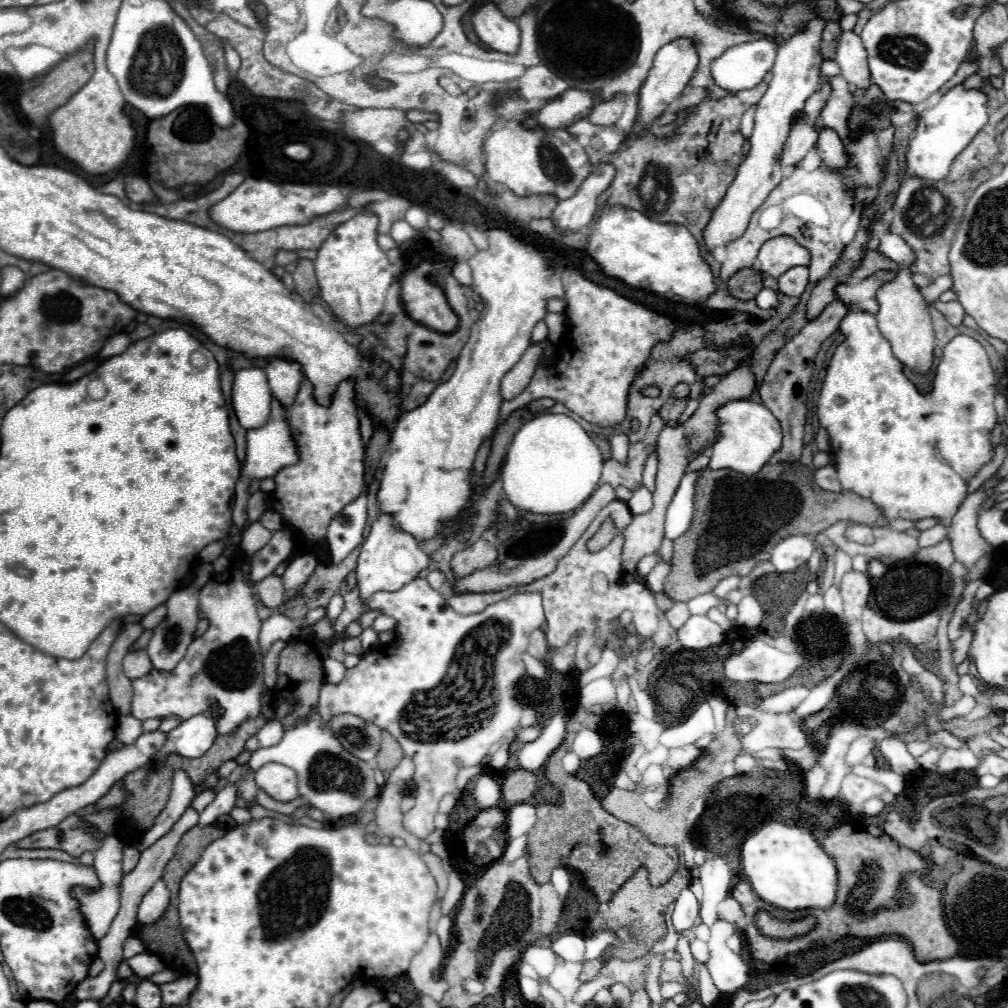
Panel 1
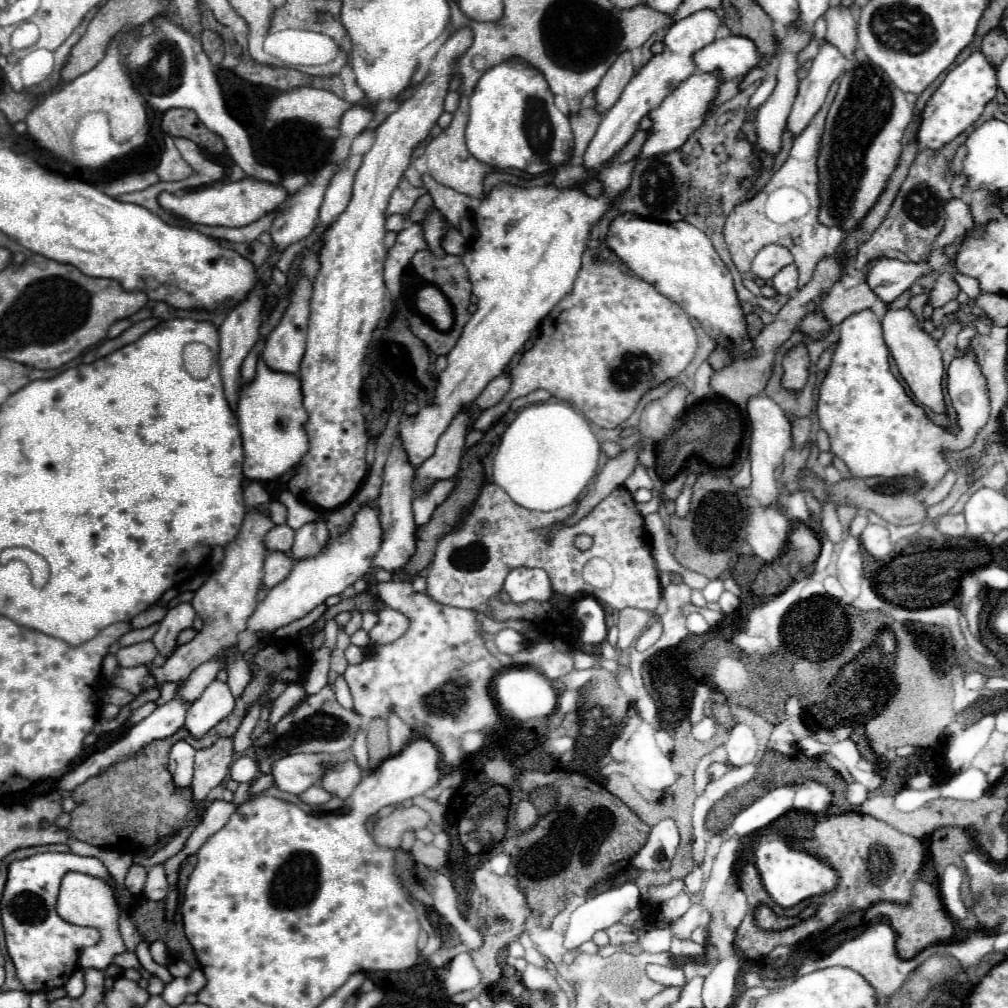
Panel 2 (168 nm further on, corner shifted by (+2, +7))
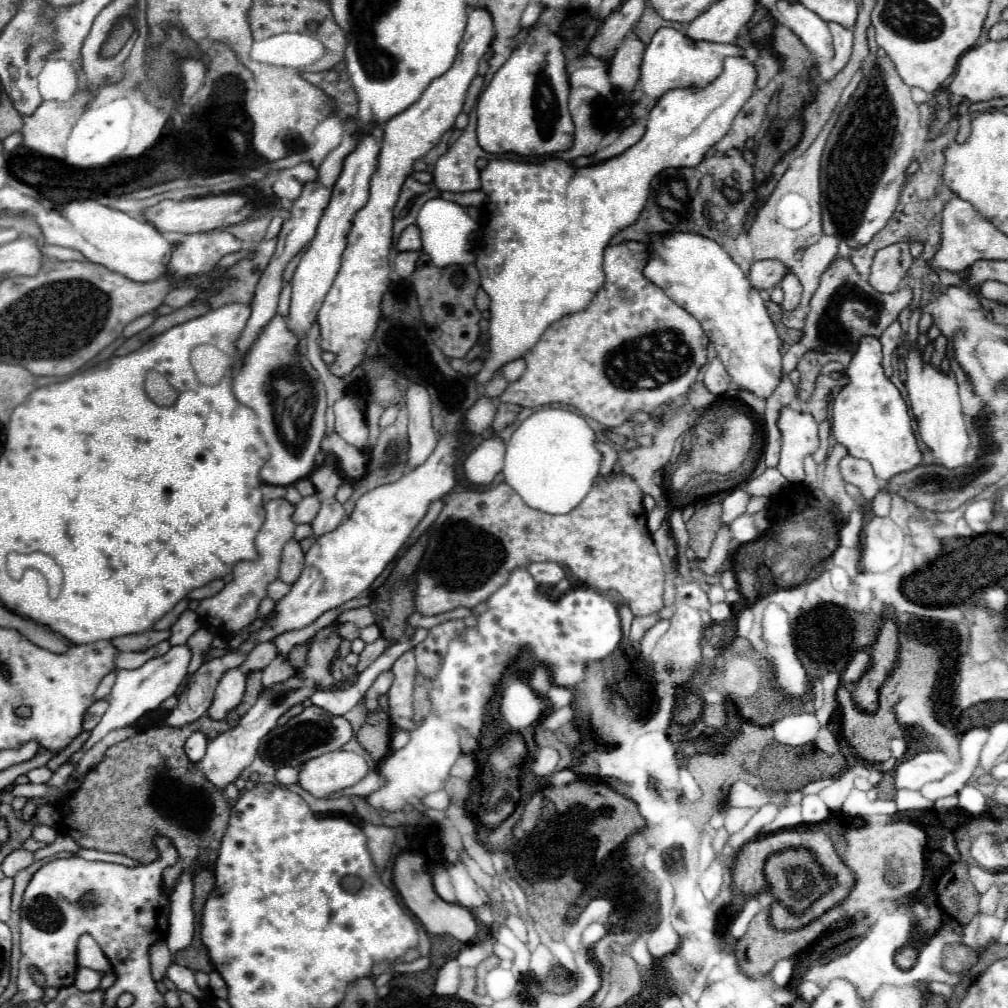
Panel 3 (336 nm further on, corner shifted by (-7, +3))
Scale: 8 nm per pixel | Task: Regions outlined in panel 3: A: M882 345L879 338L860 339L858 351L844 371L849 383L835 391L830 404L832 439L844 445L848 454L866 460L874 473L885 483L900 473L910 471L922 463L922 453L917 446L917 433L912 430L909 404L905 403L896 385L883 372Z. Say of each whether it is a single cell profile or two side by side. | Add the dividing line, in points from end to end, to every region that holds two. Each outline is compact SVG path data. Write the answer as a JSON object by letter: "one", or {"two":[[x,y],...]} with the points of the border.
{"A":"one"}

